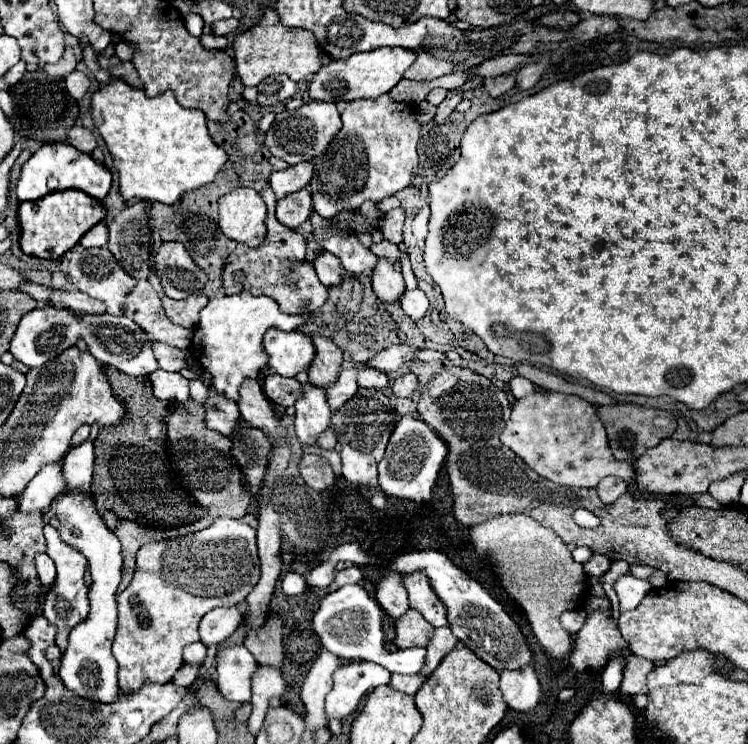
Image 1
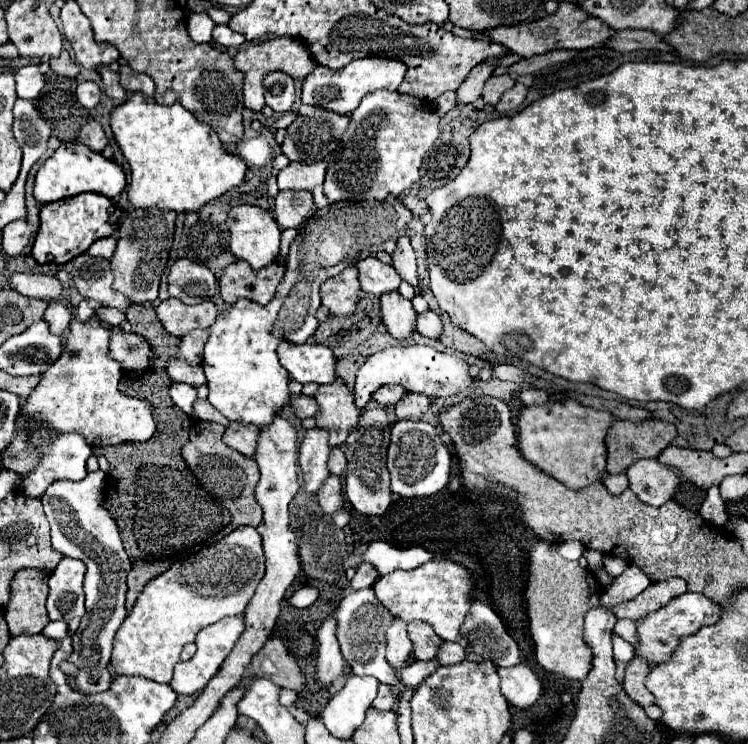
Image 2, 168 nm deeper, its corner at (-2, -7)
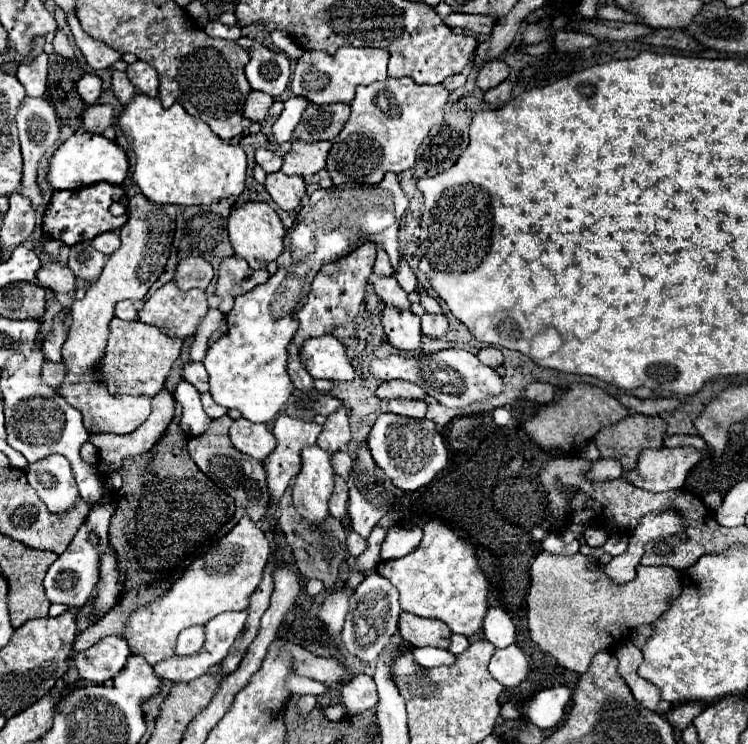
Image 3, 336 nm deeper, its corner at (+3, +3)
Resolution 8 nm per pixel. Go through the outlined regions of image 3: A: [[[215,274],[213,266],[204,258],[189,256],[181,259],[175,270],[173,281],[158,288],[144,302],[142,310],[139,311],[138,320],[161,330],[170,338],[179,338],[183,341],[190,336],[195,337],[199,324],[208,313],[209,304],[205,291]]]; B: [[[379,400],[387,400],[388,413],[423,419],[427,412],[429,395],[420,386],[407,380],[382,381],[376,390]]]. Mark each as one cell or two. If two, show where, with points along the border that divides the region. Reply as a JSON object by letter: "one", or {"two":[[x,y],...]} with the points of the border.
{"A":{"two":[[173,281],[182,290],[196,288],[204,291]]},"B":{"two":[[427,400],[393,398],[388,401]]}}

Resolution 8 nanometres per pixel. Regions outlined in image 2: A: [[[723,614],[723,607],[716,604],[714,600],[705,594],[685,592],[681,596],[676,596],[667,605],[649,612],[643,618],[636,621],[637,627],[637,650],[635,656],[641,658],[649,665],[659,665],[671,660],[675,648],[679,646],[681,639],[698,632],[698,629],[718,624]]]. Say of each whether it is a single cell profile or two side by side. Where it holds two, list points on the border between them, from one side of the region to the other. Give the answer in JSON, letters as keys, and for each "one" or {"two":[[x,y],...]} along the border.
{"A":"one"}

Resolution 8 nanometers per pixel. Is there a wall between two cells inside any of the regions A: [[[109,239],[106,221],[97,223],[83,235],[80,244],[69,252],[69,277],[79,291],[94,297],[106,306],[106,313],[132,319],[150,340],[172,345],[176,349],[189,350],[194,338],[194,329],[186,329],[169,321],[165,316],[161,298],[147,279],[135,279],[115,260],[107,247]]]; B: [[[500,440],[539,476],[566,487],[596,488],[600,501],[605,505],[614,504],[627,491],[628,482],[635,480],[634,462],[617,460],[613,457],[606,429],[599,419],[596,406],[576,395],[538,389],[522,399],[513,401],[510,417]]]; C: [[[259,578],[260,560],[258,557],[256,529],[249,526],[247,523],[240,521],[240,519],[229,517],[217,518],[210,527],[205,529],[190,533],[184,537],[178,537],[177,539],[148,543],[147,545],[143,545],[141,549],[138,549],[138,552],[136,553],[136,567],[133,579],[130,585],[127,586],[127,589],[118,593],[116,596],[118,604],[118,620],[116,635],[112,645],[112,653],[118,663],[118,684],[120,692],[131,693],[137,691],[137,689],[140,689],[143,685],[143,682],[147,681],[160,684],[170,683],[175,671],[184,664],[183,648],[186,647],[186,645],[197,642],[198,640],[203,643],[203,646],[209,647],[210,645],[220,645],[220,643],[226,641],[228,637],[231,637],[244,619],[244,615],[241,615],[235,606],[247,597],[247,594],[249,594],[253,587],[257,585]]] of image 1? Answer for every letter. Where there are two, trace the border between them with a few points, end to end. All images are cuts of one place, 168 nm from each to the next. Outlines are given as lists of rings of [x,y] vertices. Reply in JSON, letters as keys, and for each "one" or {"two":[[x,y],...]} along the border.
{"A":{"two":[[79,244],[85,247],[106,246]]},"B":{"two":[[628,481],[619,476],[608,475],[596,487]]},"C":{"two":[[234,607],[220,606],[212,608],[198,622],[198,639]]}}

